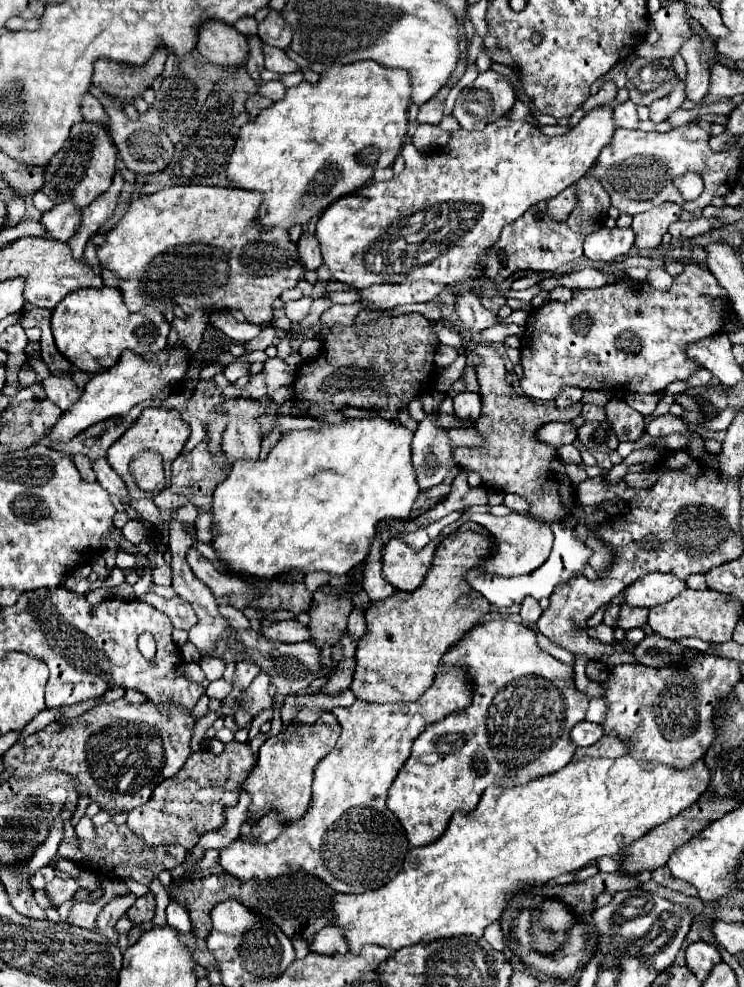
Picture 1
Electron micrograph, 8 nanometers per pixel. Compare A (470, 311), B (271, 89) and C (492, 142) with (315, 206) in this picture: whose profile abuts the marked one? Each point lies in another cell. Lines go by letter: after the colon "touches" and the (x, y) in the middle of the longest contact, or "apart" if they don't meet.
A: apart
B: touches (283, 96)
C: touches (347, 194)

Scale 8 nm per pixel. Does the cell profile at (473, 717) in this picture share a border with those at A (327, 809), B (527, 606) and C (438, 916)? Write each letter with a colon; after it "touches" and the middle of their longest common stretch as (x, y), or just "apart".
A: touches (413, 743)
B: touches (525, 624)
C: touches (481, 797)

